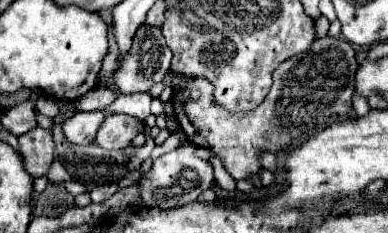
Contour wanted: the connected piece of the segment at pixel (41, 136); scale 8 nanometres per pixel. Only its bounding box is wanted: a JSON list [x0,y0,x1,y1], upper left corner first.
[19,127,55,177]

